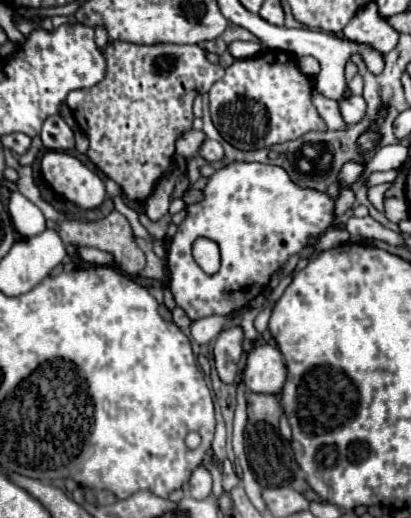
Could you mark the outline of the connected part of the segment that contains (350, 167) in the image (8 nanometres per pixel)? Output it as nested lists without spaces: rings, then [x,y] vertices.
[[[346,161],[342,165],[342,169],[338,171],[338,185],[340,185],[340,189],[352,187],[356,181],[360,181],[364,177],[364,169],[366,169],[366,165],[360,163],[360,161]]]

